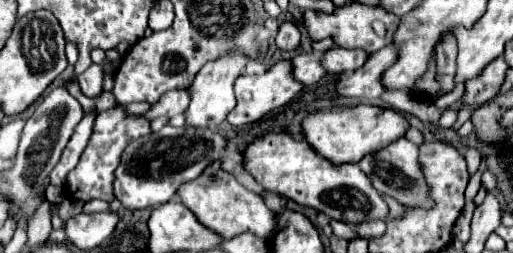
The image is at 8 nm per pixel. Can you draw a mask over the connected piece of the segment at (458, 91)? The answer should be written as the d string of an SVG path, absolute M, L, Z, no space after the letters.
M459 83L456 85L454 91L441 96L437 101L434 102L436 107L446 108L452 105L452 103L456 102L461 98L465 90L465 83Z

